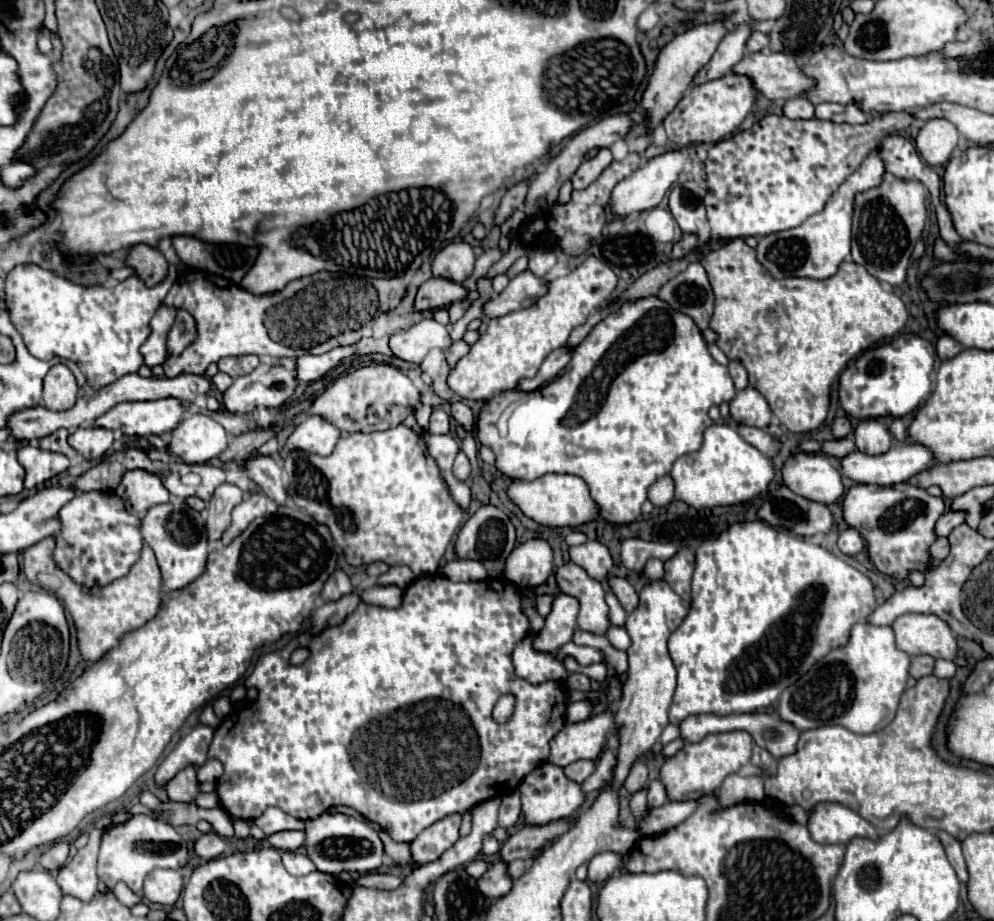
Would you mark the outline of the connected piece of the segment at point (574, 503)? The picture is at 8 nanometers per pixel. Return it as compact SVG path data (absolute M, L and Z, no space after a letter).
M546 474L532 482L514 480L508 488L508 496L514 504L532 520L544 526L558 526L558 528L578 528L600 518L600 506L590 496L588 484L574 474Z

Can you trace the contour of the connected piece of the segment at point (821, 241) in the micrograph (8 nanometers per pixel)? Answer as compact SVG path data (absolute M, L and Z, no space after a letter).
M872 152L872 156L868 156L864 164L830 196L822 212L810 216L806 222L802 222L796 228L760 238L756 246L756 258L762 264L762 268L768 272L768 276L774 280L792 278L792 276L826 280L834 276L840 262L850 254L850 226L852 226L854 194L880 184L882 174L884 174L884 164L878 152Z

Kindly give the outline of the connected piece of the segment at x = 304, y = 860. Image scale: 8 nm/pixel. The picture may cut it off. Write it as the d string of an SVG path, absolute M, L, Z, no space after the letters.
M282 852L282 864L294 876L304 876L316 870L312 860L308 860L308 856L302 852Z

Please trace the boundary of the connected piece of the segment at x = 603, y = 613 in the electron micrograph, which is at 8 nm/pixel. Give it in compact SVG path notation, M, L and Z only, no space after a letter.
M574 562L558 568L556 582L562 592L568 592L580 600L578 628L592 634L606 634L612 624L608 618L608 604L604 602L604 586L590 578L586 570Z

